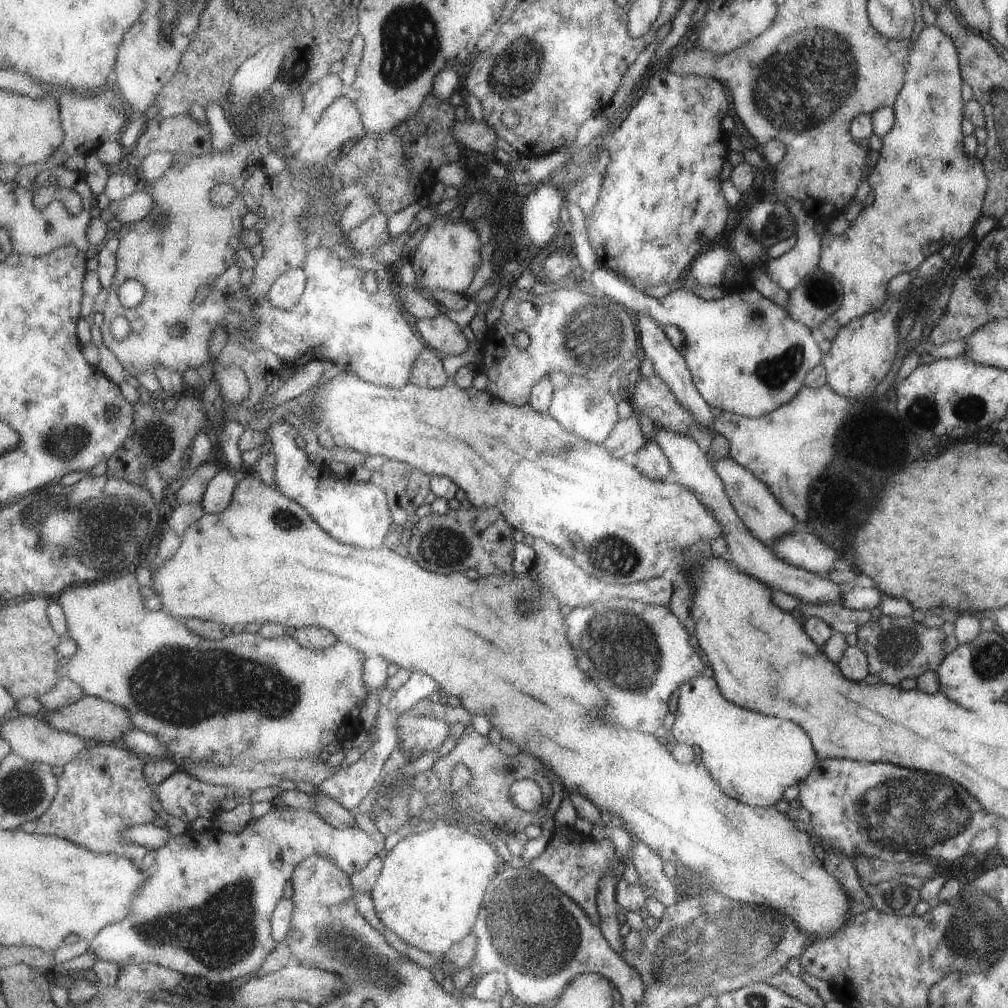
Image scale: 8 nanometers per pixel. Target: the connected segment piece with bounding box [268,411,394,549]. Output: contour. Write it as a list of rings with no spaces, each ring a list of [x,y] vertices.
[[[279,411],[271,414],[268,432],[277,462],[274,477],[278,489],[301,504],[321,528],[343,544],[364,549],[383,547],[394,526],[388,494],[369,481],[351,482],[348,477],[338,480],[319,467],[314,467],[309,455],[295,442],[299,436],[297,428],[282,420]]]

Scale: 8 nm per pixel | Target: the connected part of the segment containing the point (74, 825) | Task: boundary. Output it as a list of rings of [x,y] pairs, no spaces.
[[[92,742],[89,746],[89,749],[63,767],[52,806],[38,819],[23,823],[20,829],[26,833],[55,835],[73,841],[95,853],[115,853],[122,857],[129,857],[135,864],[141,862],[150,849],[135,843],[126,843],[120,834],[127,827],[139,823],[151,823],[157,818],[159,806],[154,802],[157,794],[144,775],[147,759],[119,743]]]

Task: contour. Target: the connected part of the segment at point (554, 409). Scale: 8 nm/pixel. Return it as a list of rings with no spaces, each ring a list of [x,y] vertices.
[[[569,378],[565,386],[554,392],[547,414],[575,435],[597,444],[604,443],[620,421],[617,417],[615,398],[609,392],[606,382],[587,379]]]

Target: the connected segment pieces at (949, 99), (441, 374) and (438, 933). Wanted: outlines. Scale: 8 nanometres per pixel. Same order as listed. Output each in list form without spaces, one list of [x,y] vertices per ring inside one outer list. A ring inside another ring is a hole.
[[[925,25],[914,33],[906,59],[903,84],[890,106],[894,114],[893,124],[889,132],[882,136],[877,162],[866,178],[874,200],[862,206],[843,234],[835,236],[826,230],[820,236],[818,267],[842,286],[839,308],[818,324],[825,340],[830,341],[841,327],[853,319],[879,308],[886,298],[888,282],[896,274],[909,273],[924,258],[938,253],[945,244],[961,245],[979,219],[987,181],[980,160],[975,156],[968,159],[962,149],[964,136],[960,124],[964,102],[960,90],[963,79],[955,47],[936,25]]]
[[[426,348],[412,370],[411,383],[420,387],[438,389],[448,383],[448,372],[445,372],[445,360],[435,349]]]
[[[437,821],[435,826],[426,831],[411,833],[383,856],[385,866],[371,892],[379,918],[409,946],[439,957],[472,932],[484,906],[486,892],[503,862],[488,835],[478,834],[472,828],[455,821],[448,824]]]

